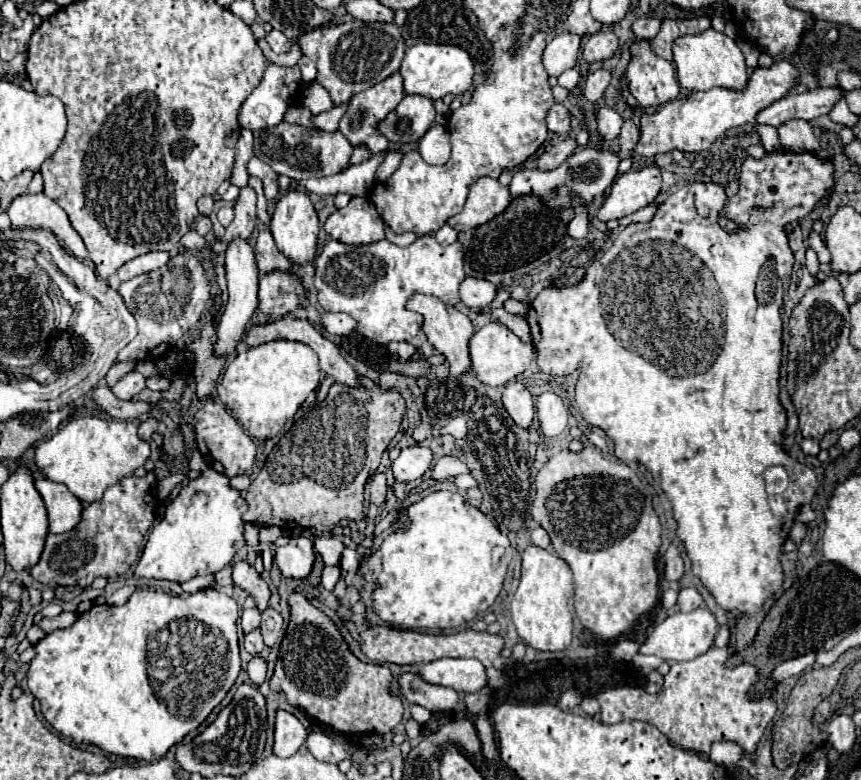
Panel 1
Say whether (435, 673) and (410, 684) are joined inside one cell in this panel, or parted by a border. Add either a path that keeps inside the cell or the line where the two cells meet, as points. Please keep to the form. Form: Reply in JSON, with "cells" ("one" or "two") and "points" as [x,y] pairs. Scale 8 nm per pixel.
{"cells":"two","points":[[415,672],[426,683],[451,687],[462,695]]}

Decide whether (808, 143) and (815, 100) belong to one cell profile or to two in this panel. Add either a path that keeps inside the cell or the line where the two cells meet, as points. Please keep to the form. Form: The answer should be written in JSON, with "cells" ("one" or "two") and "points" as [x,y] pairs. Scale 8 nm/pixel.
{"cells":"two","points":[[777,128],[784,125],[784,123],[788,123],[788,121],[798,119],[809,121]]}

